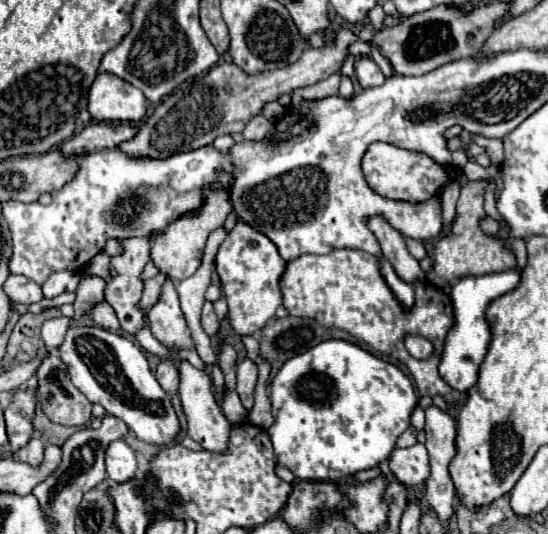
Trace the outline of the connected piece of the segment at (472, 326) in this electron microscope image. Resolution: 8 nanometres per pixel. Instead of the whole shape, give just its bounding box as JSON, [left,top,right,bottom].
[440,267,522,391]

